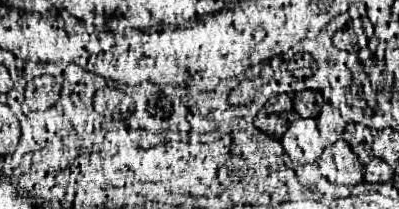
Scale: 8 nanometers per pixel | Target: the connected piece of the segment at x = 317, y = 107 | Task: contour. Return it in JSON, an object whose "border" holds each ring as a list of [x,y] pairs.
{"border":[[[303,89],[295,95],[295,109],[301,117],[317,119],[317,113],[321,111],[323,103],[325,103],[323,93],[315,91],[315,89]]]}

